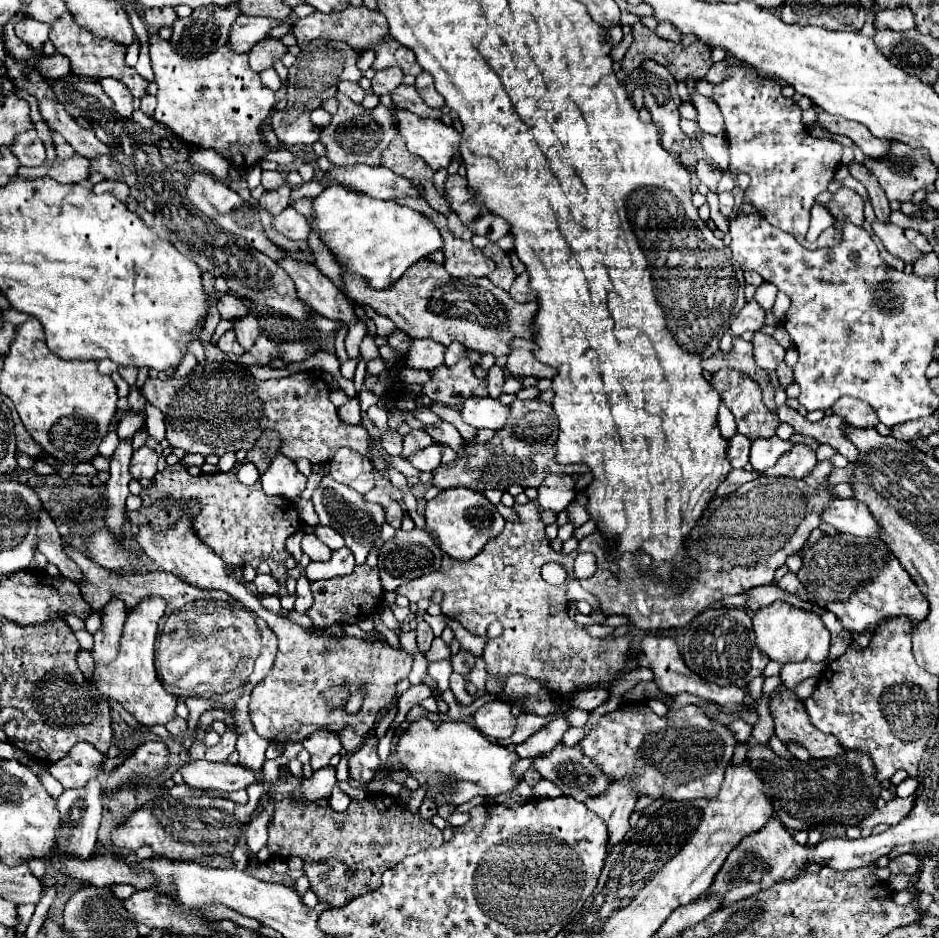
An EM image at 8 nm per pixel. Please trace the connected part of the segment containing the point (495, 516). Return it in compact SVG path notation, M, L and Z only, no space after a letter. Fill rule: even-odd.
M456 486L450 490L442 490L436 498L426 504L426 524L434 530L440 538L440 548L456 558L456 560L470 560L486 546L486 542L494 540L504 530L504 516L498 514L496 506L480 492L474 492L464 486Z

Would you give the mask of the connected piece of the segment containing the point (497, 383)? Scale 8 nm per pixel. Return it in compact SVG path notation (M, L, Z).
M492 366L486 374L486 384L488 384L488 392L490 398L498 398L502 394L502 384L504 384L504 370L498 366Z

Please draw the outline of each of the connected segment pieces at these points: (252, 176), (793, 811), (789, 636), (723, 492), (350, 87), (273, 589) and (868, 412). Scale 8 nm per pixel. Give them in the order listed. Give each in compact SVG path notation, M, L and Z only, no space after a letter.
M257 163L248 169L249 170L246 173L246 179L248 183L248 188L252 190L261 184L262 168L260 163Z
M762 744L750 748L746 758L752 762L752 766L760 772L764 780L764 792L774 804L774 816L788 830L794 832L814 830L818 826L838 826L838 824L856 826L858 822L862 822L862 818L866 818L866 814L872 814L876 810L876 800L880 798L882 792L882 782L876 776L878 772L872 758L858 750L846 750L842 756L834 756L834 758L822 758L822 760L812 758L808 762L800 762L800 760L786 760L782 756L776 756L768 744Z
M772 602L758 610L752 618L756 632L756 646L776 662L824 662L830 650L830 632L826 630L822 618L814 612L794 608L786 602Z
M730 470L730 474L726 476L726 482L722 482L716 490L716 496L728 496L732 492L736 492L744 482L750 482L750 480L756 480L760 474L756 470L752 472L746 472L746 470Z
M342 80L342 82L338 84L338 92L350 96L350 98L352 98L354 102L358 102L358 104L362 104L362 100L364 100L364 96L366 96L366 92L360 88L358 82L346 82L346 80Z
M258 574L254 578L254 584L256 584L260 596L268 596L268 594L276 596L278 590L280 590L280 582L272 574Z
M846 396L838 398L832 406L832 412L858 428L868 428L868 426L878 424L874 410L866 402L856 400L856 398L846 398Z

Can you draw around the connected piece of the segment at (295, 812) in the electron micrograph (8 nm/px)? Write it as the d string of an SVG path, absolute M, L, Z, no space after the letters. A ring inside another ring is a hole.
M292 776L290 780L278 780L274 786L270 786L270 792L276 798L274 818L268 826L268 848L274 856L300 856L304 860L304 870L310 880L312 892L320 898L320 902L328 902L332 908L344 906L356 896L368 894L370 890L376 890L380 886L380 876L396 866L404 856L408 856L412 850L428 850L442 846L442 830L438 830L434 824L424 822L418 814L406 812L400 802L386 794L374 794L366 796L364 800L354 800L344 812L336 812L330 806L320 804L302 804L294 806L290 802L290 792L294 786L298 786L300 778Z

